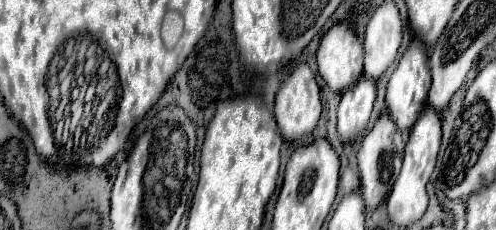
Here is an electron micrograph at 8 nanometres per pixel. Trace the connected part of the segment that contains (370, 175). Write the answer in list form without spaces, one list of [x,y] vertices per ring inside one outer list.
[[[383,113],[375,121],[373,129],[363,137],[361,147],[357,151],[357,161],[359,161],[359,171],[361,171],[361,195],[363,195],[367,211],[373,211],[389,195],[389,191],[401,171],[401,161],[403,161],[401,149],[403,149],[401,131],[391,121],[391,117],[387,113]]]

